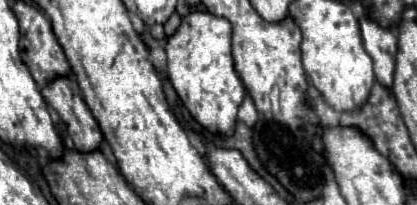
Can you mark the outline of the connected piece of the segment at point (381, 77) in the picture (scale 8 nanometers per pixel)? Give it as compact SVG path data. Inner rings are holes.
M360 18L362 28L362 42L370 58L374 60L374 74L376 80L392 90L394 84L394 70L396 70L396 52L398 52L398 38L392 28L378 26L372 18Z

